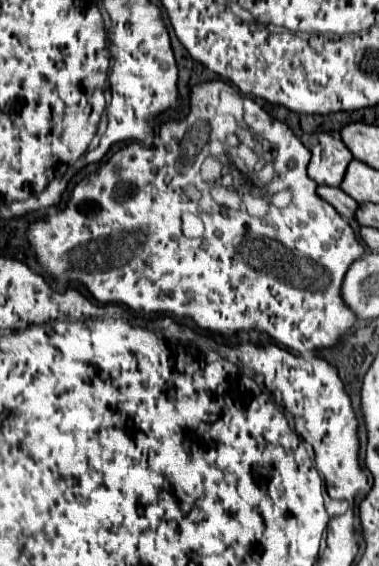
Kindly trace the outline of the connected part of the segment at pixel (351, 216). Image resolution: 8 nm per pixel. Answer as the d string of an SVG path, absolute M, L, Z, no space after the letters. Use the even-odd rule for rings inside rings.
M321 185L317 189L317 193L319 193L319 197L327 199L327 203L331 203L351 225L355 225L355 213L359 209L359 203L353 197L339 191L339 187L327 187L327 185Z

